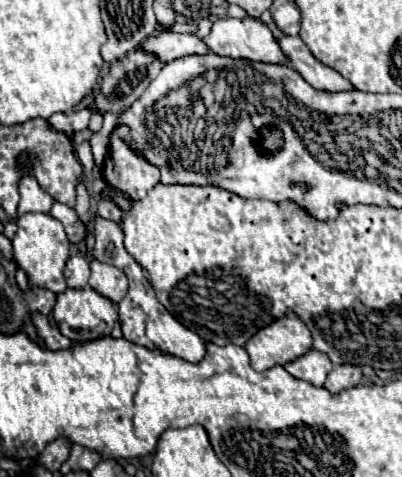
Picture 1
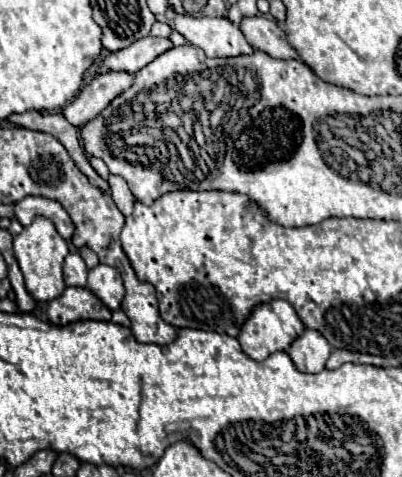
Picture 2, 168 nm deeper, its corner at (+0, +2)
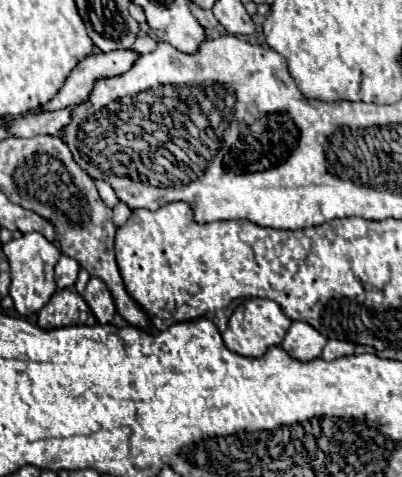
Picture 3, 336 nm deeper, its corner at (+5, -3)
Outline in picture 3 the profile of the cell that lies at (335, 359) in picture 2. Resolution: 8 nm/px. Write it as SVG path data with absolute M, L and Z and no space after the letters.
M329 339L327 345L323 347L323 359L339 359L341 355L353 355L355 345L349 341L339 341L339 339Z

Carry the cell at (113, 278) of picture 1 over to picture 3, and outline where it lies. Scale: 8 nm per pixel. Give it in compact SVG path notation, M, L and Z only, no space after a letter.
M97 277L89 279L83 299L87 301L87 305L91 307L93 315L97 317L97 321L101 325L111 323L111 319L115 315L115 303L113 303L113 297L109 295L109 289L105 287L105 283L101 283L101 279L97 279Z

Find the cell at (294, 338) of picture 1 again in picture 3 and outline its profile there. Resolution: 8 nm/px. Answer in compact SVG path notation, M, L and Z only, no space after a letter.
M247 299L243 301L233 315L229 317L229 327L221 335L227 349L245 355L245 357L261 357L271 345L281 345L285 331L289 329L291 321L283 315L281 307L271 299Z

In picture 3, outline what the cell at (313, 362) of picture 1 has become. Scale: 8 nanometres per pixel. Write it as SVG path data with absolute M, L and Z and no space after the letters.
M293 321L293 325L289 327L281 347L293 355L295 359L301 361L309 361L309 359L317 359L321 357L321 351L327 343L327 337L323 337L317 329L313 329L309 323L305 321Z

